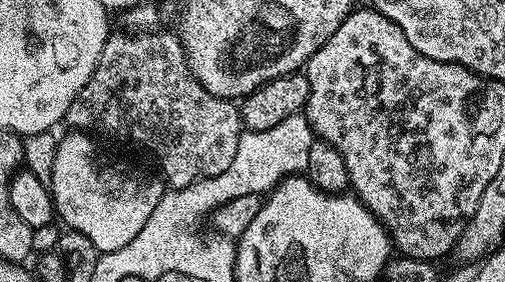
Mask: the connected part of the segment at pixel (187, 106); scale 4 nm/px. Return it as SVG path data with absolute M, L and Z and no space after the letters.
M109 33L90 80L86 80L82 92L78 92L70 104L67 125L72 125L69 127L76 132L92 132L97 126L100 130L109 130L116 138L129 138L134 145L145 146L156 157L161 170L159 173L172 188L189 186L199 178L213 178L226 172L226 168L230 168L230 160L234 160L242 133L241 107L235 101L206 92L206 88L198 84L175 33L123 33Z

